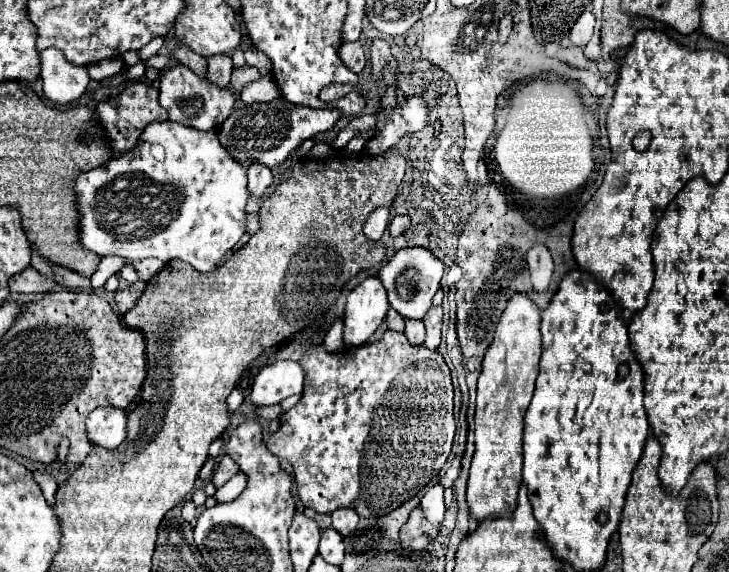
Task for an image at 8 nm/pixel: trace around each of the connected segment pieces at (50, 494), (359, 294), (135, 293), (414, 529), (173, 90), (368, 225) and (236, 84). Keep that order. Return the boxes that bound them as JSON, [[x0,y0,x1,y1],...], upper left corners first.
[[33,471,57,505],[343,277,389,347],[115,281,145,313],[401,507,439,551],[159,65,235,131],[363,207,389,241],[229,65,259,91]]

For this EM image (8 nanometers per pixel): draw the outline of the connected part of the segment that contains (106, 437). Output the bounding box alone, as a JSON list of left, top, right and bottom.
[85,407,127,449]

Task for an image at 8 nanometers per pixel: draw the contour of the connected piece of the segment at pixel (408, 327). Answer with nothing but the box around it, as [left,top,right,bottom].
[403,319,425,345]

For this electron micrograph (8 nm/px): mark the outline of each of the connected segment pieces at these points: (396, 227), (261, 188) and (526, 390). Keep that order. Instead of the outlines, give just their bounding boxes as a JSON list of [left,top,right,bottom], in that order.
[[389,215,411,237],[249,165,273,195],[467,293,541,521]]

